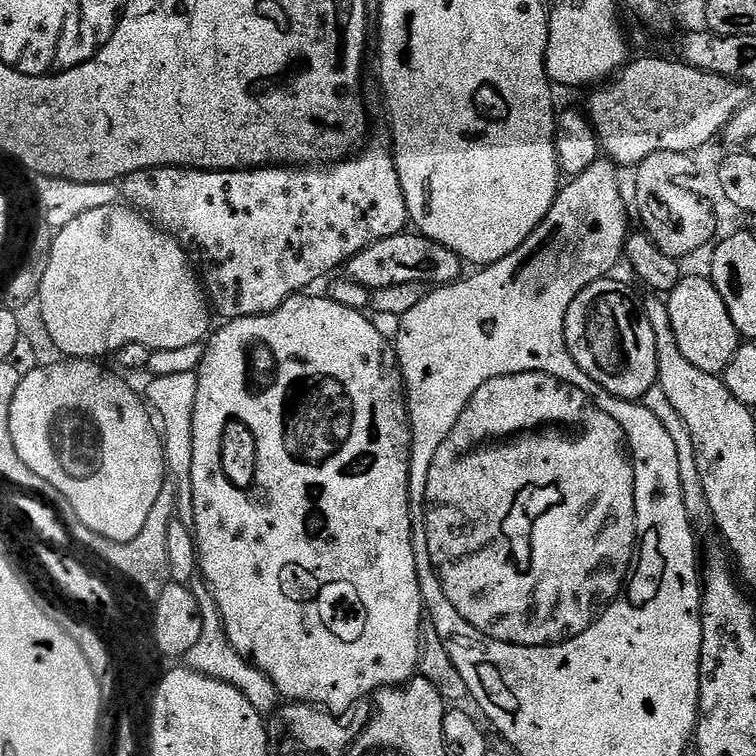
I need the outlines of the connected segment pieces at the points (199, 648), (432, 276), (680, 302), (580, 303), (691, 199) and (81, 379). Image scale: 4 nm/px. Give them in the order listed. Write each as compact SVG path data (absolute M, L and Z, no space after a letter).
M196 582L191 585L191 590L194 598L198 598L198 606L204 612L204 621L198 643L188 651L187 667L198 674L206 674L206 678L214 678L218 682L226 682L230 686L234 686L234 690L241 692L246 698L246 702L250 702L250 706L254 706L254 710L258 710L262 714L274 711L276 703L281 703L282 700L279 690L274 686L274 682L270 682L270 678L266 678L266 674L262 674L262 670L258 670L246 657L238 654L238 650L234 646L230 646L230 638L226 638L224 623L220 621L220 612L216 609L216 603L210 594L208 585Z
M419 234L408 235L382 238L382 242L374 242L374 246L354 254L354 258L346 265L349 278L354 283L368 288L367 290L402 286L406 282L418 282L425 286L443 286L455 284L461 279L466 265L458 254L454 254L454 250L446 250L446 246L427 240Z
M681 278L678 286L667 293L666 303L670 326L674 326L674 339L678 341L682 354L693 366L698 366L698 370L720 376L728 369L734 354L740 349L742 337L734 326L734 318L730 318L730 310L726 310L726 302L722 302L722 294L718 294L711 279Z
M612 279L596 280L570 302L566 314L566 342L580 370L607 395L640 402L651 388L657 387L654 330L638 304L632 301L627 286Z
M658 151L637 165L636 206L643 231L667 257L682 259L711 243L716 216L700 190L698 168L689 153Z
M64 358L57 365L40 366L30 370L30 374L21 376L20 385L14 394L14 402L10 406L10 438L14 438L14 450L18 450L18 458L34 470L44 481L50 482L73 507L74 514L83 526L89 527L94 533L103 538L112 539L118 543L128 543L137 538L146 524L146 518L150 516L150 510L161 493L166 481L166 469L164 467L164 441L158 431L157 421L150 411L149 405L127 384L123 375L117 374L111 367L103 368L103 363L92 358Z

